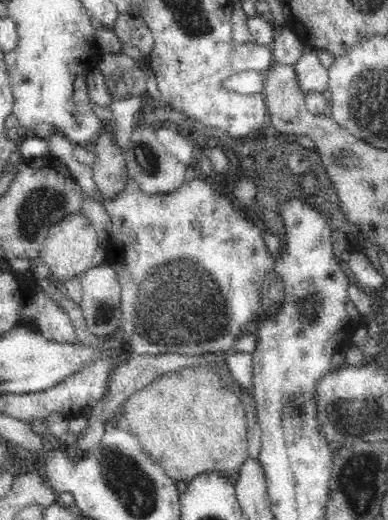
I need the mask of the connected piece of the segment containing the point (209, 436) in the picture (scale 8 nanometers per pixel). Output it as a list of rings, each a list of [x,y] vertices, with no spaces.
[[[184,367],[178,371],[158,375],[144,389],[128,397],[120,409],[121,417],[127,419],[130,431],[140,440],[142,450],[164,468],[166,474],[175,482],[182,480],[188,483],[196,475],[207,471],[233,477],[248,457],[246,409],[235,390],[223,383],[213,368]]]

